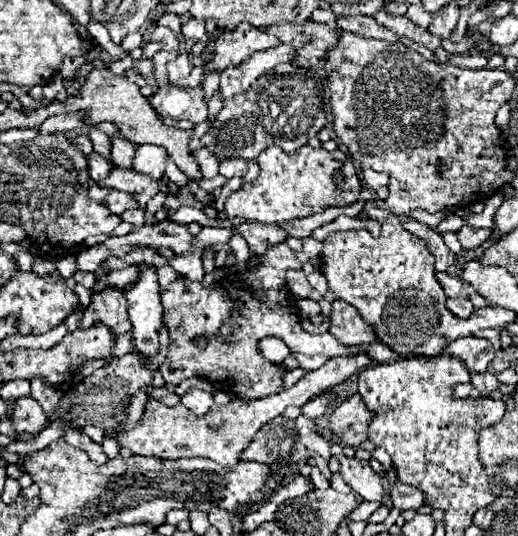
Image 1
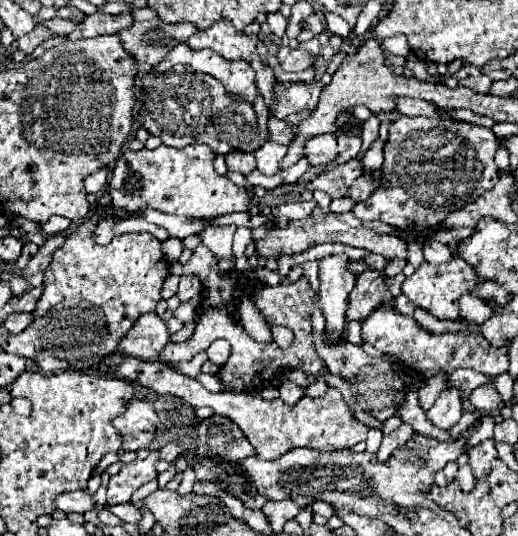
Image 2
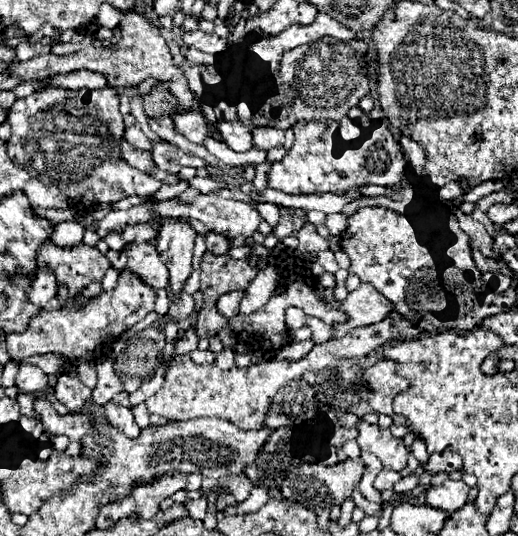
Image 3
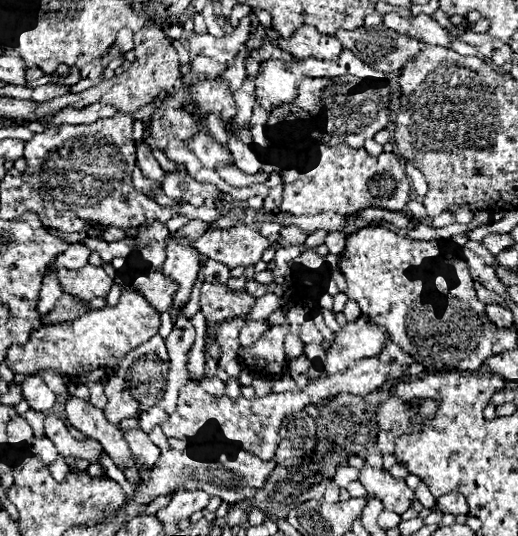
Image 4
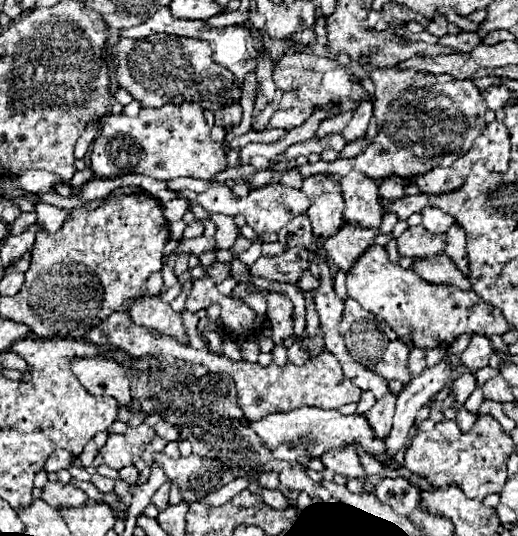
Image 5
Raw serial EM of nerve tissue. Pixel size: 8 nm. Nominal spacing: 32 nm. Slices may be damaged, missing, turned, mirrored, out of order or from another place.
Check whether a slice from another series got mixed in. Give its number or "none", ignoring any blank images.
none

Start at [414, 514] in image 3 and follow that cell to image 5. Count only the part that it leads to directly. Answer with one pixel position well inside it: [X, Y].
[91, 523]

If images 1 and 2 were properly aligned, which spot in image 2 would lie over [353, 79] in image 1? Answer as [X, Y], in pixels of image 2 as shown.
[112, 81]

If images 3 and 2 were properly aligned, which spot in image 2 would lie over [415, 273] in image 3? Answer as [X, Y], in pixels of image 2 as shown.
[98, 307]

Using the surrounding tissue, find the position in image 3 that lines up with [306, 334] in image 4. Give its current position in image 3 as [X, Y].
[308, 307]

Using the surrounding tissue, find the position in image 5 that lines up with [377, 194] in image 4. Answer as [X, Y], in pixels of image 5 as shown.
[128, 160]

